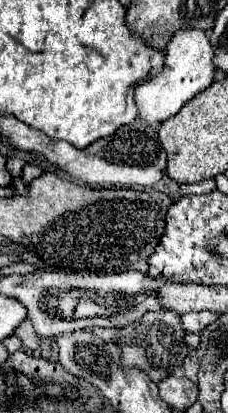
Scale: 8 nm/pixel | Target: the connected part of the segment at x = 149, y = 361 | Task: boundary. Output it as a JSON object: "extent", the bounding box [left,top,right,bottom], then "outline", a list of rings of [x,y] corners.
{"extent":[117,310,189,382],"outline":[[[171,310],[145,312],[137,324],[127,324],[117,332],[117,346],[121,348],[121,366],[123,368],[141,368],[153,382],[161,382],[179,368],[189,354],[185,344],[185,330],[179,330],[181,316]]]}

